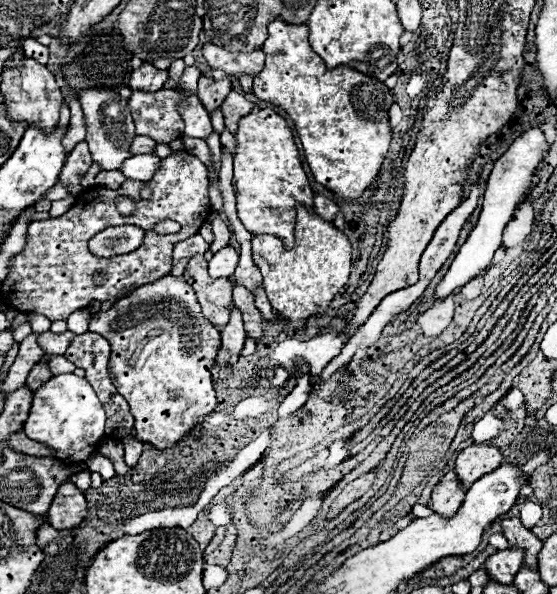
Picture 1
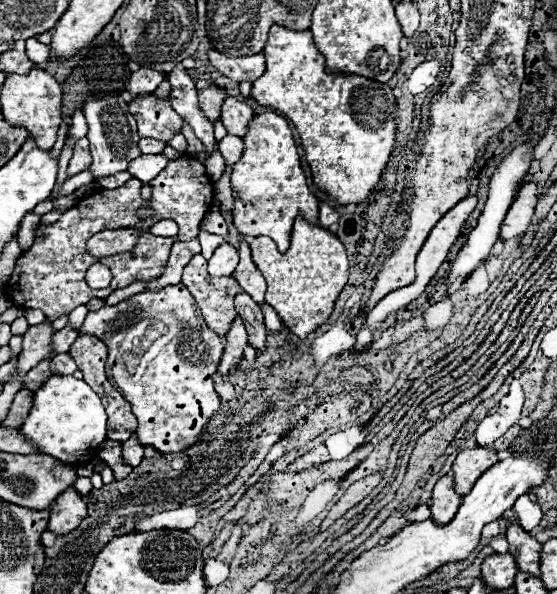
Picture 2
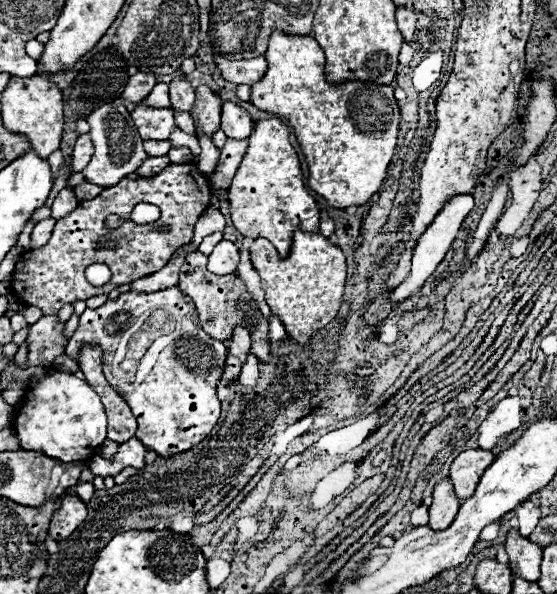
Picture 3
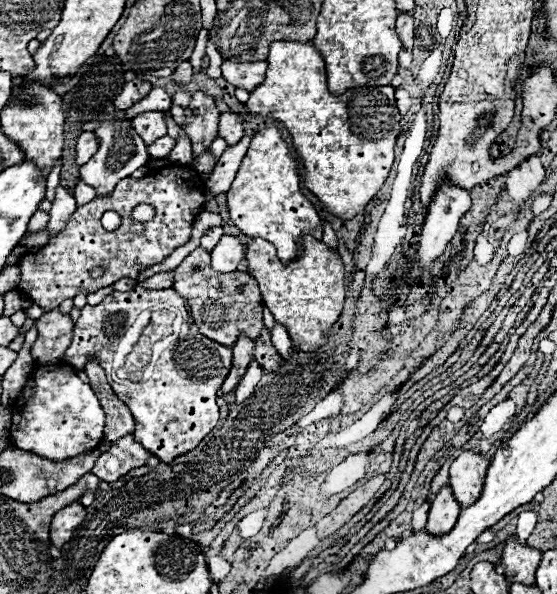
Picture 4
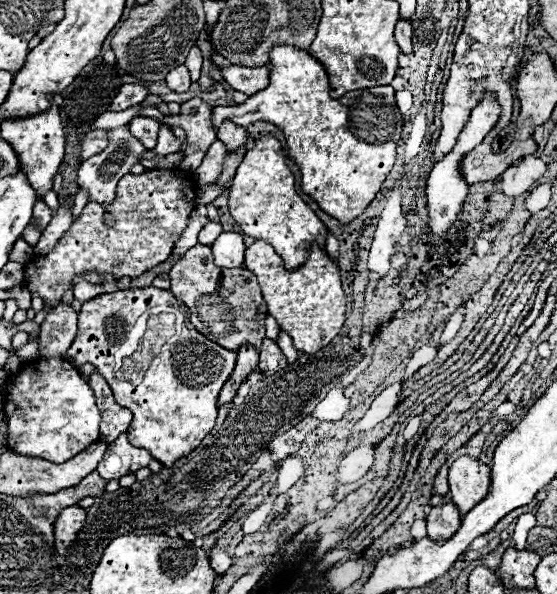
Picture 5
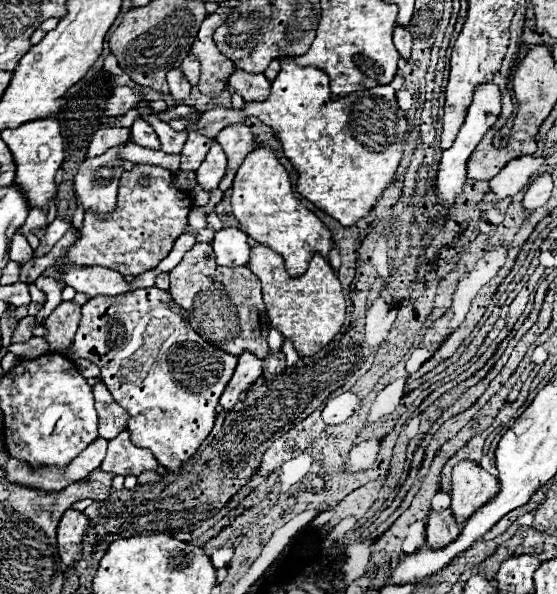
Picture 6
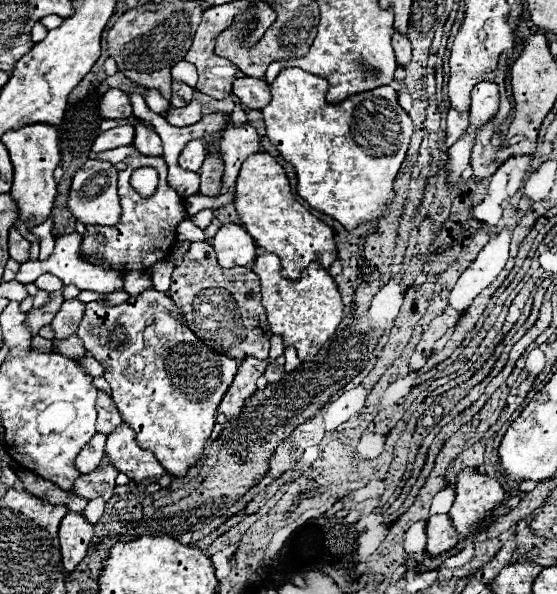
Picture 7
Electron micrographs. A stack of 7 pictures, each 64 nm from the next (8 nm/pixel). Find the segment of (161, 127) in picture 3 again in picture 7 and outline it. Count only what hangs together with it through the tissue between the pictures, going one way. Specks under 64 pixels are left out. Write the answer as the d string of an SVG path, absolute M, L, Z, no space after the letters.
M136 124L136 128L138 128L136 138L134 138L136 150L140 154L144 154L144 156L162 156L160 136L154 130L150 130L150 128L142 126L142 124Z

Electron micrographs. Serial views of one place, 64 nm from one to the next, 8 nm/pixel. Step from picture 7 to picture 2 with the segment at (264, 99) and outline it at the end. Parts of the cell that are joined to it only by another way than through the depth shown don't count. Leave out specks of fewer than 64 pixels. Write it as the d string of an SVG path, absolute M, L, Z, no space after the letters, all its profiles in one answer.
M210 50L208 58L210 58L212 66L216 66L218 72L222 72L226 78L230 78L234 82L254 82L254 80L258 80L258 76L262 76L262 72L266 68L264 54L228 58L216 50Z

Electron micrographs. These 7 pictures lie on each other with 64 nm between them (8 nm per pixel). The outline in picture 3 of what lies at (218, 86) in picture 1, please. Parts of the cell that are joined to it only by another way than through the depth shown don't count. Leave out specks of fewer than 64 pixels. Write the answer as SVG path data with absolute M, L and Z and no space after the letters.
M206 86L196 88L196 102L190 116L194 118L194 128L198 134L212 136L220 128L220 108L222 102L218 94L210 92Z

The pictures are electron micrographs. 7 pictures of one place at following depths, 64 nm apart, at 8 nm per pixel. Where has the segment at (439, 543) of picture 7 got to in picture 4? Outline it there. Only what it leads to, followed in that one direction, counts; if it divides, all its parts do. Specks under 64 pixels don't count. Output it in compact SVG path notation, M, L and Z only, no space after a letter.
M444 486L430 504L426 530L430 530L432 536L444 536L456 526L458 514L460 514L460 504L454 500L450 486Z

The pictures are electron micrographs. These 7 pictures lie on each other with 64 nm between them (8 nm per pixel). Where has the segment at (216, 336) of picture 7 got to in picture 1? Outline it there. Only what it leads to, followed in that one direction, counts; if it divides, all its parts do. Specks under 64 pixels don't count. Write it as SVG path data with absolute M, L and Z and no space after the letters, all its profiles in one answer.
M202 254L192 256L184 270L184 280L194 288L198 302L202 306L202 314L210 320L210 324L226 326L230 320L230 312L234 308L234 282L230 282L228 278L210 278L206 264L208 260Z

